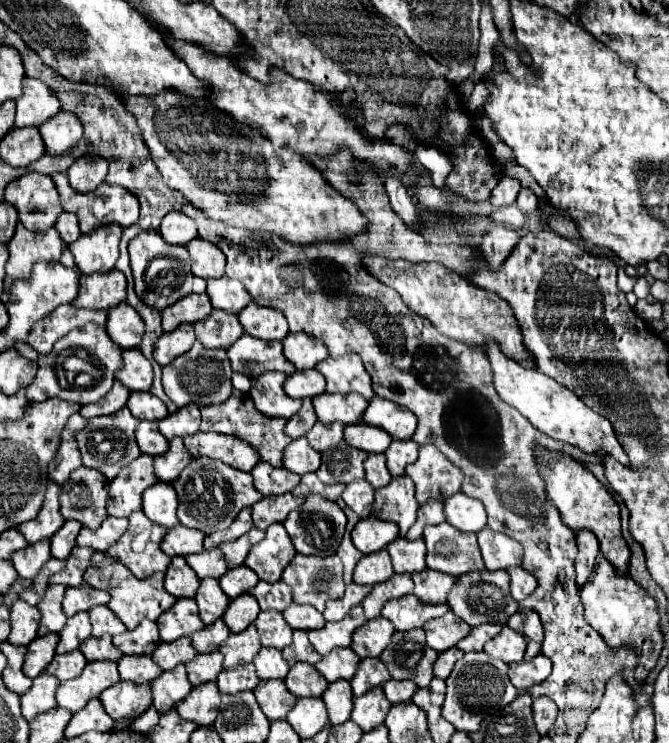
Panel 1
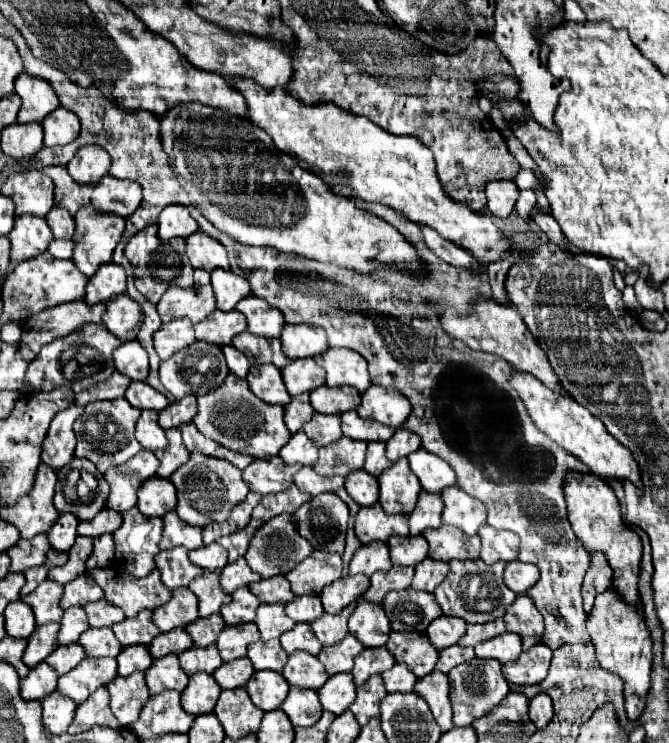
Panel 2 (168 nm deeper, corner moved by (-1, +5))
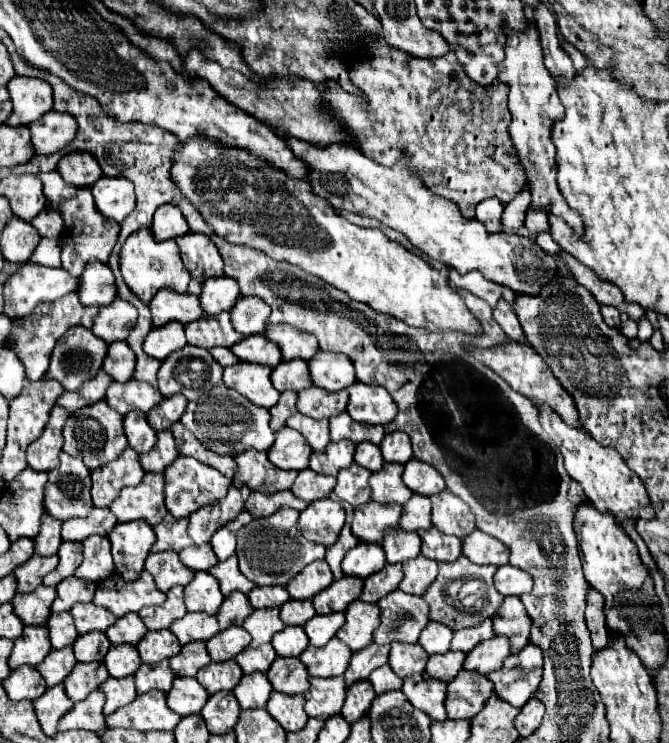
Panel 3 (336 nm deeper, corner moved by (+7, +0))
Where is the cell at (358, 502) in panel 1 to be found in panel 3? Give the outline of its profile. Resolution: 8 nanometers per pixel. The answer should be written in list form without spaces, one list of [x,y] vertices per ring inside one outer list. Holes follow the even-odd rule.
[[[351,464],[347,470],[339,470],[335,494],[355,508],[361,504],[367,504],[371,500],[369,476],[371,472],[357,464]]]

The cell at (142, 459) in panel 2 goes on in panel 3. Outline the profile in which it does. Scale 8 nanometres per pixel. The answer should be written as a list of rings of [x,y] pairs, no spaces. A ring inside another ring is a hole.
[[[127,446],[115,462],[95,468],[91,472],[91,498],[97,508],[109,508],[109,504],[119,496],[121,488],[135,486],[143,478],[143,468],[139,464],[139,454]]]

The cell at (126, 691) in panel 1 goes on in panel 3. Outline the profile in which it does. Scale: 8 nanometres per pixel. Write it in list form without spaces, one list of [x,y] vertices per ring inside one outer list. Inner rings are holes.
[[[133,676],[119,678],[119,680],[107,678],[107,680],[101,684],[101,690],[105,692],[105,698],[107,698],[107,704],[105,704],[105,716],[113,714],[113,712],[119,710],[121,706],[127,706],[127,704],[133,702],[135,696],[137,696]]]

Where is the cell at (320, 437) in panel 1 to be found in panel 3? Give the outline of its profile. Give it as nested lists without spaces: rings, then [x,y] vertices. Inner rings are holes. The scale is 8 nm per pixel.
[[[297,412],[287,420],[287,426],[301,432],[313,450],[323,450],[331,440],[329,438],[329,420],[327,418],[315,420],[315,418],[307,418],[307,416]]]

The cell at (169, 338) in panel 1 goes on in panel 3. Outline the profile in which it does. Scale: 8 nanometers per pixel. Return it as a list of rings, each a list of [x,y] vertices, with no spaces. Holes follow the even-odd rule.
[[[169,322],[167,326],[159,326],[153,328],[145,342],[143,342],[143,350],[157,358],[157,360],[165,360],[171,352],[183,348],[185,342],[185,334],[183,334],[183,326],[179,326],[179,322]]]

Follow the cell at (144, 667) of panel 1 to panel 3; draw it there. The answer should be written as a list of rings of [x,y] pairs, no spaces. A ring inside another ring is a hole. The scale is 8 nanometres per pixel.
[[[111,646],[103,664],[113,678],[125,678],[139,670],[141,658],[135,646]]]

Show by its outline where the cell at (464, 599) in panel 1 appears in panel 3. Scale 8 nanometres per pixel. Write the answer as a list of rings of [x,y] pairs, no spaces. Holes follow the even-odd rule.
[[[459,556],[457,562],[439,562],[439,574],[423,594],[425,602],[429,604],[429,618],[449,626],[451,630],[477,626],[491,618],[503,602],[503,596],[493,586],[495,570],[497,566],[477,566],[465,556]]]

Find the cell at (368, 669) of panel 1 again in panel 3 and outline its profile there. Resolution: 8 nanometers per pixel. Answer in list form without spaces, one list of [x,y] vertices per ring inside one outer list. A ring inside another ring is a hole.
[[[373,642],[373,644],[369,644],[369,646],[353,652],[351,662],[349,662],[349,668],[347,668],[345,674],[343,674],[347,686],[351,686],[351,684],[357,682],[357,680],[369,678],[369,674],[371,674],[375,668],[387,664],[387,660],[389,660],[389,650],[391,650],[389,646],[379,646],[379,644]]]

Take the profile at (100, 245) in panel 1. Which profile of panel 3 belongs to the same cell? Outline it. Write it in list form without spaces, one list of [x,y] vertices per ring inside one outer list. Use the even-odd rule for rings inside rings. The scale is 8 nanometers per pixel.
[[[83,186],[83,188],[77,188],[75,196],[71,198],[65,198],[63,204],[59,204],[59,210],[57,210],[65,222],[65,228],[63,228],[63,234],[59,236],[59,242],[61,242],[61,260],[63,260],[63,268],[77,276],[85,270],[85,266],[91,262],[91,260],[99,260],[99,262],[107,262],[113,246],[117,244],[117,236],[119,236],[119,224],[117,222],[111,222],[109,218],[103,218],[99,214],[99,210],[95,210],[95,202],[91,198],[91,188]]]

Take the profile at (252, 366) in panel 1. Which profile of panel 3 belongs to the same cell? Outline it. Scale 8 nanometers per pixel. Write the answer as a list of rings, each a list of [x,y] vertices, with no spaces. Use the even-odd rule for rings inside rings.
[[[261,334],[243,338],[231,348],[231,352],[241,362],[255,362],[255,364],[263,364],[269,368],[275,368],[281,362],[279,346],[275,346],[275,342],[271,342],[267,336],[261,336]]]

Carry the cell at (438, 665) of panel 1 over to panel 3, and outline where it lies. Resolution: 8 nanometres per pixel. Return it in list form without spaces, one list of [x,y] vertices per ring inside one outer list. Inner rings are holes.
[[[449,650],[445,654],[435,654],[427,662],[427,674],[437,680],[451,682],[451,678],[455,678],[455,674],[459,674],[459,670],[463,668],[463,660],[465,660],[463,652]]]

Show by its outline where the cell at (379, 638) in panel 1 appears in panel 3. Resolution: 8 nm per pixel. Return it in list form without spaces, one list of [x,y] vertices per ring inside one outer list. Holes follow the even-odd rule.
[[[363,600],[351,602],[345,610],[347,622],[335,634],[343,644],[351,646],[351,650],[365,648],[373,642],[373,630],[379,626],[379,606],[367,604]]]

